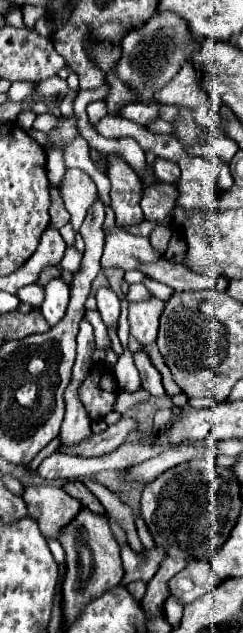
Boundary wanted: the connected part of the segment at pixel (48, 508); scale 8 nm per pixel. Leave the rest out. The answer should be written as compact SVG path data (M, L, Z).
M40 485L28 487L22 493L22 499L28 509L28 517L38 521L44 537L58 537L58 529L72 521L72 517L80 511L80 503L66 495L58 487Z

